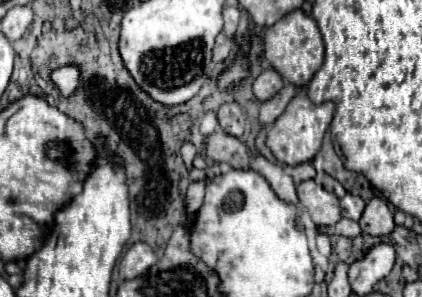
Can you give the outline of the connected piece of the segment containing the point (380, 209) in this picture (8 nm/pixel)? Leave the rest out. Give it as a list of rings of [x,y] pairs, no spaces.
[[[372,198],[368,204],[366,204],[366,210],[362,214],[362,218],[358,220],[360,228],[364,234],[370,234],[370,236],[386,236],[394,230],[394,210],[388,206],[388,202],[384,198]]]

